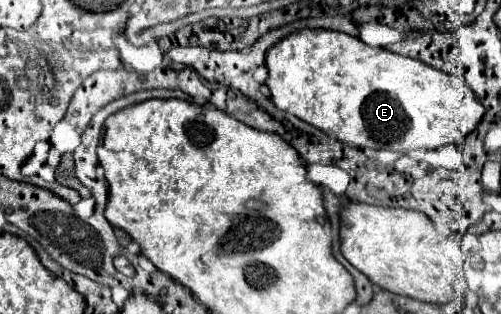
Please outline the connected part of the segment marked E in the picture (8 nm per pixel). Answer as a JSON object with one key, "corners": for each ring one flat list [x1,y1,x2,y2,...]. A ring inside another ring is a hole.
{"corners":[[303,29,281,39,267,51,267,87,271,101,285,113,325,131,357,149,389,149,407,153,413,149,439,149,455,143,463,145,467,135,477,129,485,115,485,107,473,95,459,75,443,73,417,59,401,57,381,47,365,45,359,37,351,37,325,29]]}

